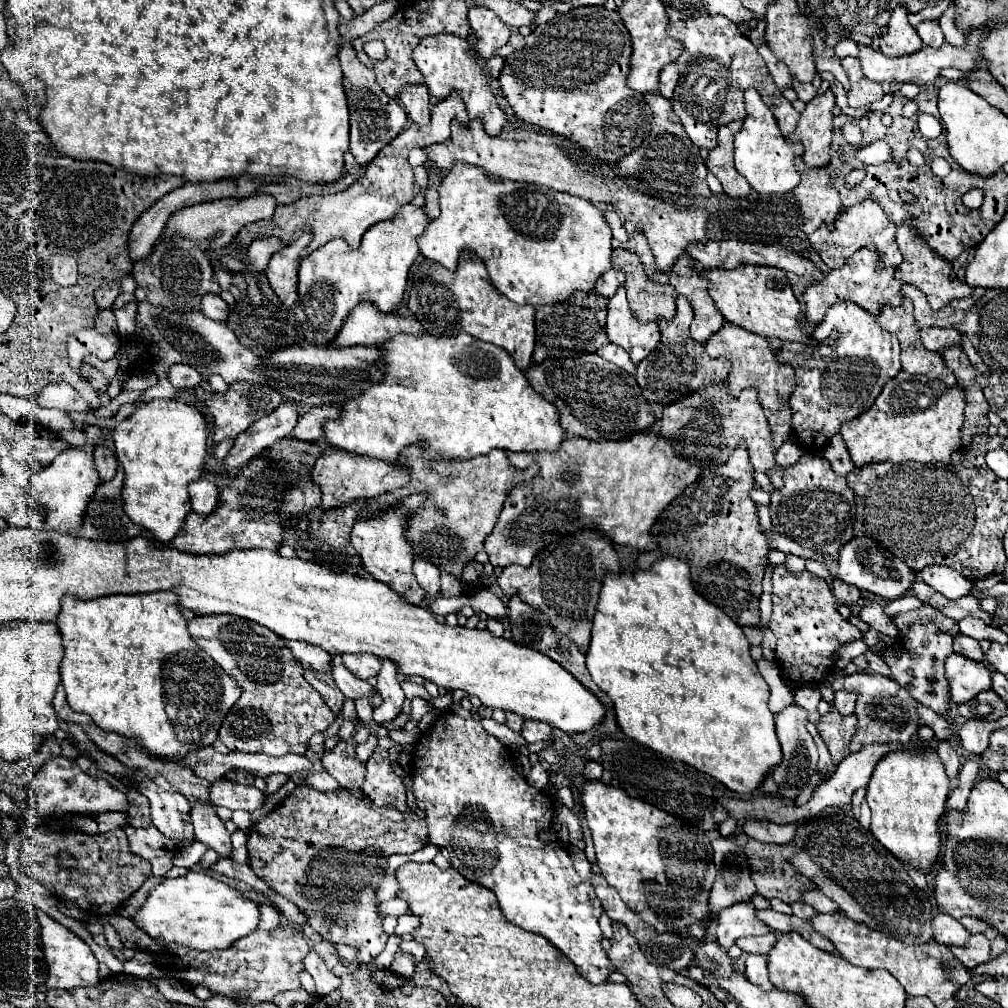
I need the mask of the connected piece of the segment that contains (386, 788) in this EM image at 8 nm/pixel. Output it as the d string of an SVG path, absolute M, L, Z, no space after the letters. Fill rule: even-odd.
M377 747L367 761L367 777L365 777L365 795L375 805L395 805L405 811L407 819L403 823L395 823L377 815L371 805L363 805L351 793L321 793L311 787L299 785L291 795L287 795L263 821L251 825L247 833L247 851L249 865L257 877L261 877L273 891L291 899L303 915L307 915L307 923L327 941L355 945L361 951L361 963L373 961L387 943L387 933L383 931L383 915L379 913L379 903L375 899L377 887L387 873L387 859L395 853L415 853L423 845L427 845L427 823L413 809L407 807L406 788L399 775L395 775L387 749Z

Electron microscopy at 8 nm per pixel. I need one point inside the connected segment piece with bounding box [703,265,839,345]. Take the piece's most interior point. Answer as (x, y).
(759, 299)

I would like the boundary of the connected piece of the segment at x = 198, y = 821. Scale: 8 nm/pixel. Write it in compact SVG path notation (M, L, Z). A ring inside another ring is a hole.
M193 801L191 823L195 827L197 841L203 841L211 849L215 849L221 857L229 857L231 853L229 831L215 813L215 805L211 805L209 801Z

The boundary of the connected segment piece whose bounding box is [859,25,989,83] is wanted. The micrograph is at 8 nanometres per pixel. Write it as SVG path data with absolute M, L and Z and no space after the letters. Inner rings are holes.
M989 25L987 27L981 27L981 29L975 29L975 31L969 31L967 43L961 49L959 47L953 47L951 43L945 41L939 49L935 49L935 47L923 47L915 55L895 57L895 59L885 57L883 53L873 51L871 47L859 45L861 69L863 69L863 73L865 73L867 79L877 81L877 83L883 83L883 81L889 81L889 83L911 83L911 81L931 83L941 73L941 69L945 69L945 67L955 67L955 69L961 69L961 71L973 71L973 69L977 69L979 63L983 61L983 55L979 51L979 43L987 37L987 33L989 33Z

